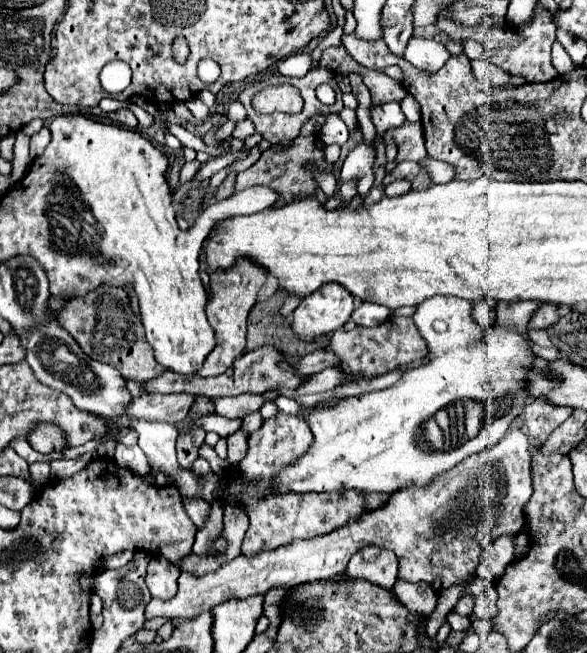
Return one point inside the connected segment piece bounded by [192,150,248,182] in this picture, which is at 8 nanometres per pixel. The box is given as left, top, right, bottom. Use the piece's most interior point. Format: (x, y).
(208, 170)

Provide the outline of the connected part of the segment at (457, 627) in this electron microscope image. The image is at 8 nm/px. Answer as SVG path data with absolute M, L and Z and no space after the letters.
M450 611L446 619L453 631L464 631L471 627L468 617L458 615L454 611Z

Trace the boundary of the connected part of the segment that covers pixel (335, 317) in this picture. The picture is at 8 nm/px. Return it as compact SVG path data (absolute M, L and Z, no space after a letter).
M322 286L314 294L300 300L292 312L290 328L302 342L314 342L318 336L330 334L344 326L354 310L354 298L342 286Z

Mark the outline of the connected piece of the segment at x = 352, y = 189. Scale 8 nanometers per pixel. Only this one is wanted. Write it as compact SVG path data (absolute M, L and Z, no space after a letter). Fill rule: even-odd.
M348 180L348 182L342 182L342 184L340 184L342 202L350 202L356 194L358 194L358 190L356 190L356 180ZM342 186L344 186L344 188L342 188Z

